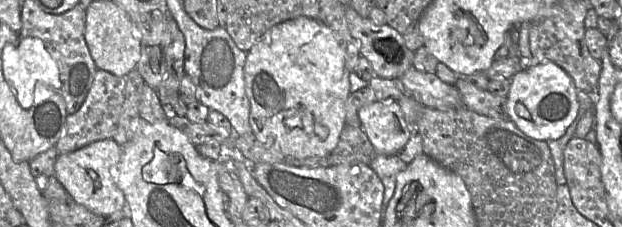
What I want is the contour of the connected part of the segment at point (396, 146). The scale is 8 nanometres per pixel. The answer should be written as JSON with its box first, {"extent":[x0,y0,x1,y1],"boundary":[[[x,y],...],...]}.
{"extent":[358,101,411,155],"boundary":[[[375,101],[361,107],[358,115],[376,154],[397,155],[411,136],[411,127],[397,101]]]}

